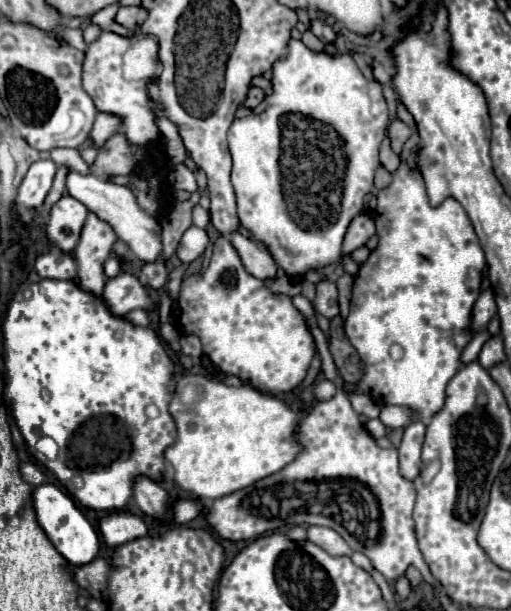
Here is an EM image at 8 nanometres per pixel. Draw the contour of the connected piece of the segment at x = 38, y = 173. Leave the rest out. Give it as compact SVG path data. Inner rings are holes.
M36 161L28 169L24 181L20 183L16 201L28 209L36 209L42 205L44 197L52 187L52 179L56 173L56 165L52 161Z

